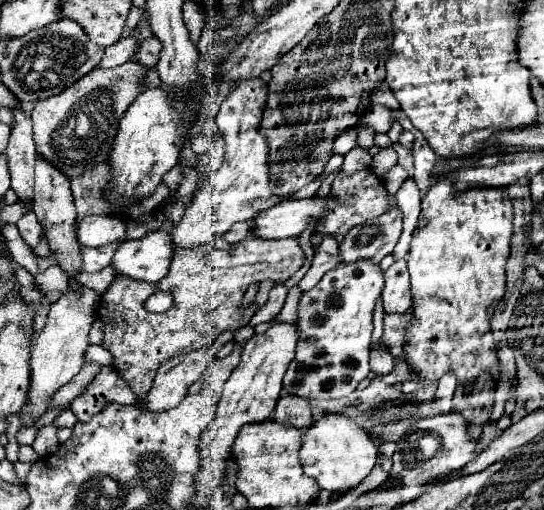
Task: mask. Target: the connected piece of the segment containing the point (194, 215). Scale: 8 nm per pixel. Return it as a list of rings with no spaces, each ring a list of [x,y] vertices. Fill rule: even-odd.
[[[242,80],[234,92],[222,102],[218,114],[218,124],[226,140],[226,156],[220,170],[212,176],[210,184],[206,182],[200,192],[186,204],[182,220],[170,226],[170,238],[174,250],[178,248],[198,248],[208,242],[222,238],[232,224],[242,220],[252,220],[258,212],[278,204],[268,202],[272,198],[270,176],[268,176],[268,144],[260,134],[260,118],[266,108],[266,84],[256,80]]]

